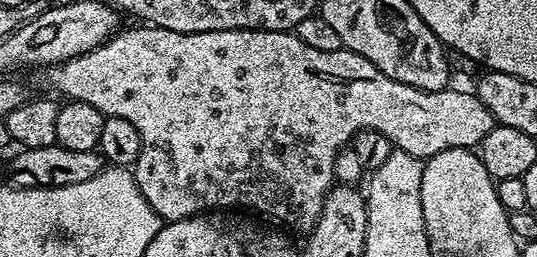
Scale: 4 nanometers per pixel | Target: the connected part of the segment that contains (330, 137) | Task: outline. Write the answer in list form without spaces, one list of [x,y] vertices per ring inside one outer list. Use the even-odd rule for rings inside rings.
[[[140,27],[144,29],[128,29],[117,32],[116,36],[111,37],[97,49],[90,50],[89,53],[83,53],[77,57],[72,57],[69,61],[59,65],[51,66],[47,70],[48,81],[60,93],[65,93],[63,96],[69,101],[85,101],[90,103],[90,107],[98,107],[98,111],[102,111],[105,117],[117,117],[118,119],[130,119],[130,123],[134,123],[134,127],[138,127],[138,135],[142,139],[142,151],[140,158],[137,159],[134,166],[134,179],[138,183],[138,187],[142,191],[142,195],[146,199],[146,203],[150,203],[150,207],[154,207],[154,211],[159,215],[161,222],[167,223],[170,221],[181,221],[187,217],[198,217],[207,214],[209,211],[232,211],[235,205],[241,205],[244,209],[253,209],[256,213],[265,213],[268,217],[273,217],[276,221],[281,221],[284,225],[289,225],[292,229],[297,229],[301,235],[307,234],[318,223],[318,219],[322,215],[322,207],[324,206],[324,197],[328,194],[328,190],[334,184],[332,168],[334,167],[334,159],[339,155],[340,150],[345,148],[351,142],[352,137],[358,131],[363,129],[373,129],[382,135],[386,135],[386,139],[390,139],[390,143],[399,152],[409,153],[421,159],[427,159],[438,155],[447,149],[472,149],[479,146],[480,141],[492,130],[494,124],[490,111],[486,111],[486,107],[482,107],[482,103],[476,98],[475,92],[468,91],[463,93],[460,89],[449,87],[439,89],[438,91],[422,91],[410,87],[406,83],[398,83],[394,79],[390,79],[386,75],[382,75],[382,71],[378,71],[378,67],[374,67],[374,63],[370,63],[370,59],[362,59],[362,55],[351,53],[349,49],[341,47],[338,51],[314,51],[314,47],[306,47],[306,43],[302,43],[302,39],[296,37],[295,32],[285,31],[283,33],[275,33],[274,31],[266,31],[265,29],[231,29],[230,31],[206,31],[205,33],[175,33],[169,29],[158,29],[155,27]]]

